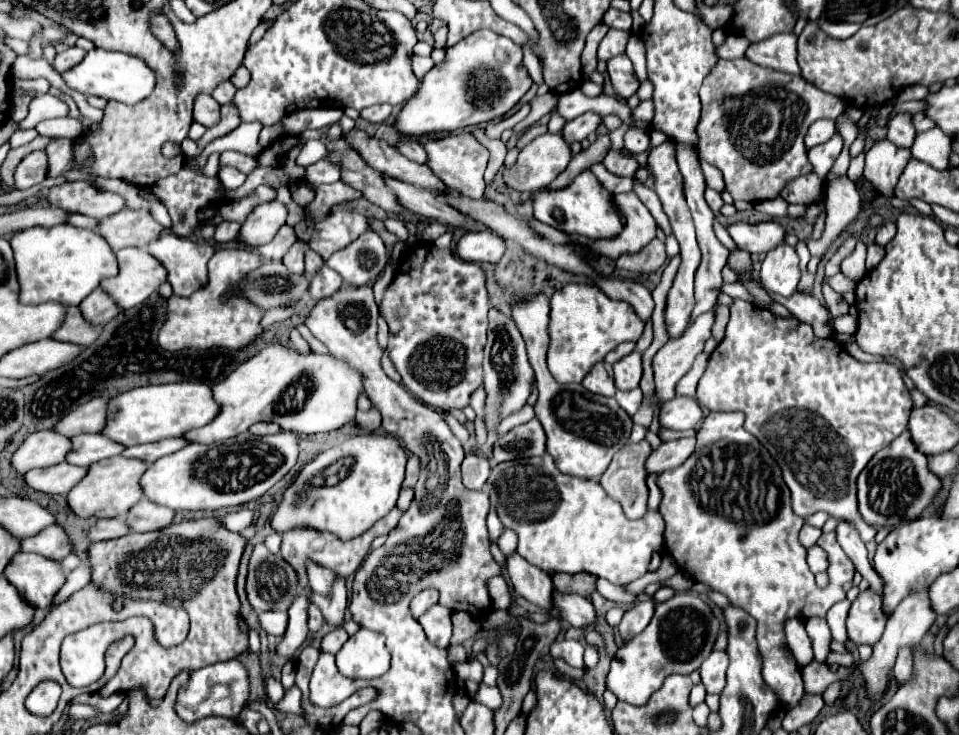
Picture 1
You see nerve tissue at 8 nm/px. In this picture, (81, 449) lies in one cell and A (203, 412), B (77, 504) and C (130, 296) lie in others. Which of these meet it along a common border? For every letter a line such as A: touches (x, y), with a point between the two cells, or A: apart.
A: touches (113, 439)
B: touches (103, 459)
C: apart

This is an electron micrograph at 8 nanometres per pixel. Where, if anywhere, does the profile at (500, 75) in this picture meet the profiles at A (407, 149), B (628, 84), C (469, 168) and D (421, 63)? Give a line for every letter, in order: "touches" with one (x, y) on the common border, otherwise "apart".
A: touches (410, 137)
B: apart
C: touches (439, 135)
D: touches (426, 72)

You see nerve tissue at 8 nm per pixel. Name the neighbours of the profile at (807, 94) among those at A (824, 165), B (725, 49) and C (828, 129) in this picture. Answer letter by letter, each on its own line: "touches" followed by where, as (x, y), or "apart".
A: touches (808, 161)
B: touches (731, 59)
C: touches (811, 125)

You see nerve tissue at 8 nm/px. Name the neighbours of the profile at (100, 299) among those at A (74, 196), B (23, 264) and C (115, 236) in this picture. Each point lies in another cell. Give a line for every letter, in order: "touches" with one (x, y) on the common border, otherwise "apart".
A: apart
B: touches (87, 295)
C: apart

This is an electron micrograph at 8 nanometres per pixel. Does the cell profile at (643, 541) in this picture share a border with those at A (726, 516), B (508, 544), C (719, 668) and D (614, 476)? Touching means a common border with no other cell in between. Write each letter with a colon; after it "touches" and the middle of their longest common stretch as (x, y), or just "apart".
A: touches (664, 529)
B: touches (515, 534)
C: apart
D: touches (619, 504)

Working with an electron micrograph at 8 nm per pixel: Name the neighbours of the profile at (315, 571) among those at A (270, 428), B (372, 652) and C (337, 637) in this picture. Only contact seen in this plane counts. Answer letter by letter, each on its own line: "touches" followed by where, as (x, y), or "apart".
A: apart
B: apart
C: apart

